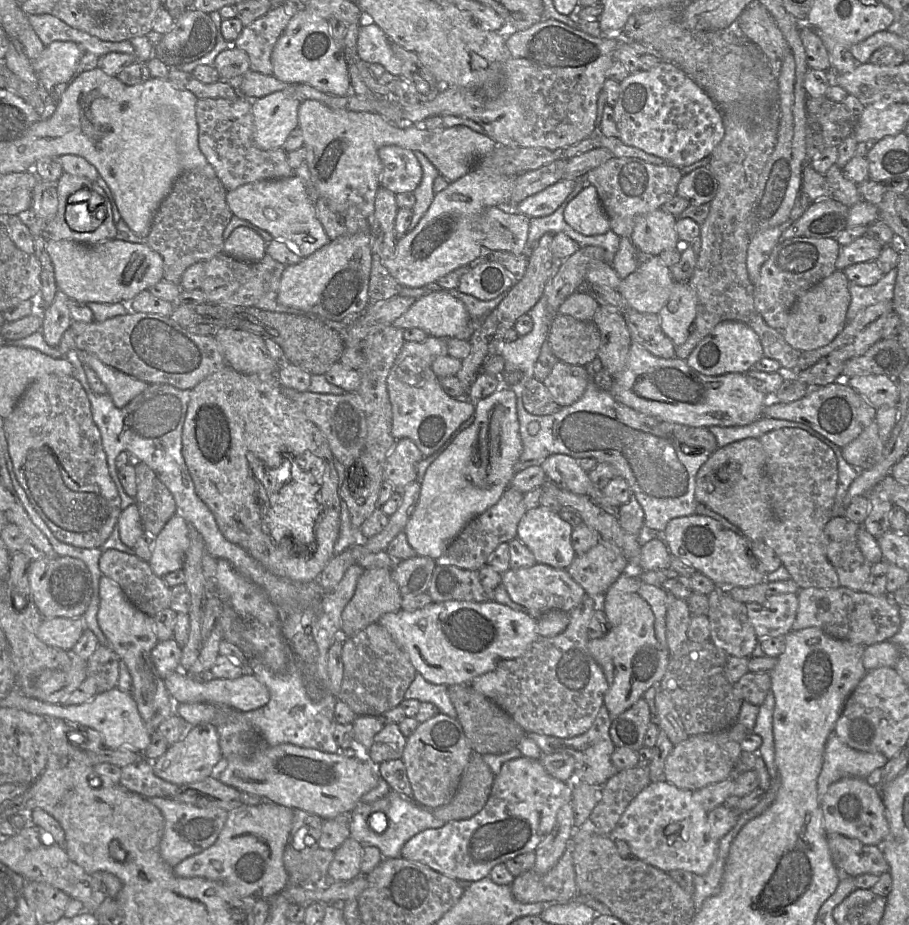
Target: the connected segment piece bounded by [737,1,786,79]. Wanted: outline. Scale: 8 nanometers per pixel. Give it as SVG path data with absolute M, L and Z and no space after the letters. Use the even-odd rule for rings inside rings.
M759 1L748 5L738 17L737 29L759 47L778 79L786 41L766 8Z

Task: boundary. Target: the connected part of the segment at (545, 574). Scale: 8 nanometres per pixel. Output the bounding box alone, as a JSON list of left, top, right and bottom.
[501,563,585,617]

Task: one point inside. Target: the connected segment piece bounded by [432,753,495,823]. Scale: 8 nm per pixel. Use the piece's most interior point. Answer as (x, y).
(476, 782)

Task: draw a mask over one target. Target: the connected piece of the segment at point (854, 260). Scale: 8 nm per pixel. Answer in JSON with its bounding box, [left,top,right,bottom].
[836,236,883,271]

